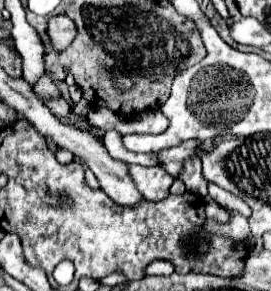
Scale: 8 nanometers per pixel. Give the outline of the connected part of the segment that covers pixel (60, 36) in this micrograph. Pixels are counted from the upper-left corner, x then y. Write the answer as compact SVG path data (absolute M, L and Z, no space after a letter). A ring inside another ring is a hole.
M68 16L52 17L48 22L47 35L57 51L66 49L72 43L76 32L76 26Z

